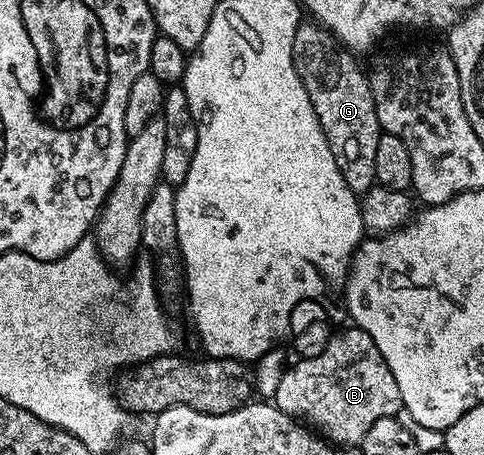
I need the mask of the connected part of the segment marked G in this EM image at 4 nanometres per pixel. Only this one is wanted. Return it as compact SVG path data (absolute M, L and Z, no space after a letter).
M306 20L298 27L294 37L294 63L298 74L308 92L308 100L312 100L312 108L316 108L320 128L324 128L328 148L332 148L336 168L340 168L348 188L361 196L376 185L376 148L384 131L376 116L367 71L362 71L354 58L357 57L343 48L325 26Z

